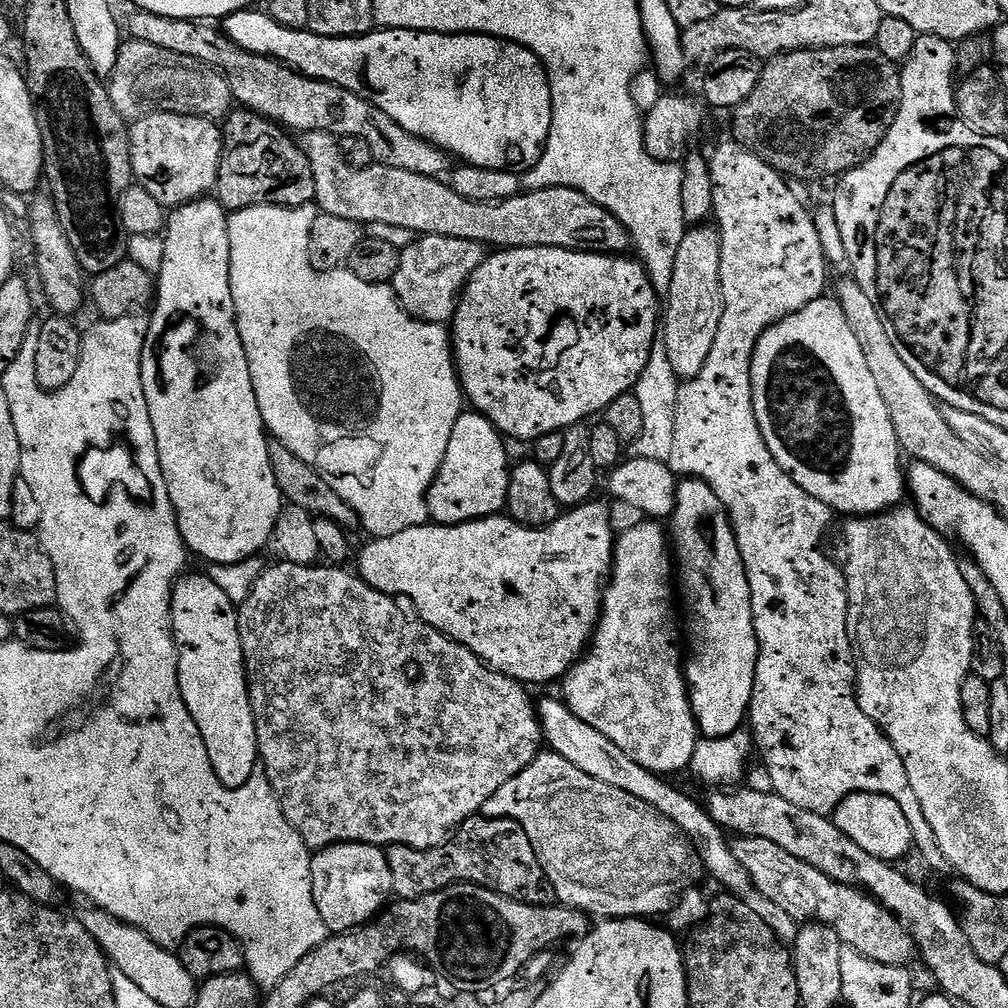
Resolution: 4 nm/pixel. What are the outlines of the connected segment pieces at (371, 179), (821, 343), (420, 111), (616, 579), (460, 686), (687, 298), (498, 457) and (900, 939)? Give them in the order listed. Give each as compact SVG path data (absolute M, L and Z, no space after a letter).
M305 132L299 137L298 143L314 170L316 187L314 203L325 216L350 218L362 226L385 224L388 228L405 228L406 231L416 232L412 234L420 236L462 238L478 242L492 250L565 248L575 252L597 252L607 256L618 256L627 253L630 248L628 232L622 226L622 222L618 222L618 218L614 218L610 210L598 206L598 202L586 198L586 194L578 190L569 188L547 188L537 192L524 190L520 195L505 200L474 202L462 198L462 194L454 194L451 183L434 176L410 174L410 170L394 170L390 166L375 162L368 168L351 168L344 160L339 139L328 132Z
M834 298L810 302L802 310L782 318L764 331L752 355L752 401L762 438L766 446L770 446L770 454L774 454L778 466L782 466L785 474L798 486L802 486L810 498L818 498L818 502L825 504L833 513L841 512L844 518L877 516L879 512L887 512L903 501L900 499L906 496L906 472L903 467L900 469L902 449L894 430L894 422L890 418L890 410L886 410L886 402L882 402L882 390L878 390L878 382L874 382L874 374L870 374L870 366L866 366L866 354L862 354L862 346L858 346L858 338L854 338L854 330L850 330L850 322Z
M256 11L234 12L223 21L222 31L234 43L242 46L242 50L250 50L250 54L269 56L271 60L280 60L283 64L288 65L289 68L294 69L296 72L301 72L303 76L337 84L362 98L366 98L371 104L378 106L378 110L390 114L390 118L394 118L394 122L398 122L398 126L410 130L410 134L429 140L431 144L448 153L449 157L456 159L457 156L457 161L473 164L479 168L502 170L503 172L517 174L527 172L542 158L544 147L550 134L550 126L552 125L552 91L548 81L548 71L544 69L543 62L529 48L523 48L521 44L515 44L509 40L499 40L496 36L477 36L470 32L457 32L455 34L450 32L415 32L414 30L402 30L401 28L373 30L367 32L364 36L343 36L342 38L319 36L307 30L291 32L286 30L286 26L278 26L278 22L274 22L274 18L270 18L267 11Z
M645 522L619 533L600 622L587 652L562 681L562 699L586 726L606 734L638 766L669 774L691 765L698 729L682 667L678 604L672 601L674 556L665 529L656 524Z
M279 563L274 565L273 568L265 567L261 571L260 577L254 582L254 590L250 590L246 602L239 604L238 634L242 638L244 670L248 673L248 697L250 698L250 706L256 723L256 737L258 738L258 750L260 751L259 763L262 765L262 774L270 782L270 786L282 806L282 814L290 822L290 826L294 826L294 830L304 839L309 849L312 850L329 848L335 844L374 844L377 846L405 844L411 848L439 848L441 844L449 839L450 834L455 833L461 824L465 824L477 815L483 809L484 804L490 802L490 798L494 798L494 794L498 794L498 790L502 790L502 786L506 786L506 782L510 782L510 778L514 778L522 770L526 770L526 766L530 766L530 762L534 762L537 756L540 755L544 744L544 732L540 728L537 705L534 700L532 704L531 698L528 697L529 689L521 684L519 680L511 680L509 676L503 676L501 672L495 672L484 661L477 658L469 648L462 647L458 642L451 640L449 636L443 636L438 629L431 628L429 624L425 624L416 618L404 620L399 606L396 605L399 603L386 593L374 590L355 571L347 572L349 569L344 566L323 566L324 568L320 568L321 566L311 564Z
M692 226L685 231L682 246L678 246L674 278L670 278L666 307L662 312L662 343L670 358L670 366L674 366L674 374L681 381L702 374L702 366L706 366L706 358L710 358L718 322L722 322L724 313L720 234L715 227L708 227L712 226Z
M461 411L446 458L428 491L428 519L433 524L465 524L499 516L507 509L512 468L503 446L504 436L478 411Z
M769 840L755 841L754 847L756 847L756 861L750 864L753 883L756 884L757 889L762 894L770 898L775 905L786 910L797 922L819 921L826 927L833 928L841 942L851 949L855 955L862 956L865 960L873 960L883 964L899 964L901 966L909 963L907 960L914 956L912 937L902 927L895 914L883 908L867 892L851 884L834 882L834 878L830 878L822 870L816 870L814 866L794 858L794 854L786 854L786 850L782 850L782 846L774 846L774 842Z

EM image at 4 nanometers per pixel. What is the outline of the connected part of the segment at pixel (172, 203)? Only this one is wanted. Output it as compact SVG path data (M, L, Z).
M155 112L135 121L128 137L135 183L154 194L154 198L158 198L165 209L175 210L182 204L191 204L193 200L207 197L215 189L216 179L220 177L220 160L224 157L224 133L217 121L208 120L205 116Z

